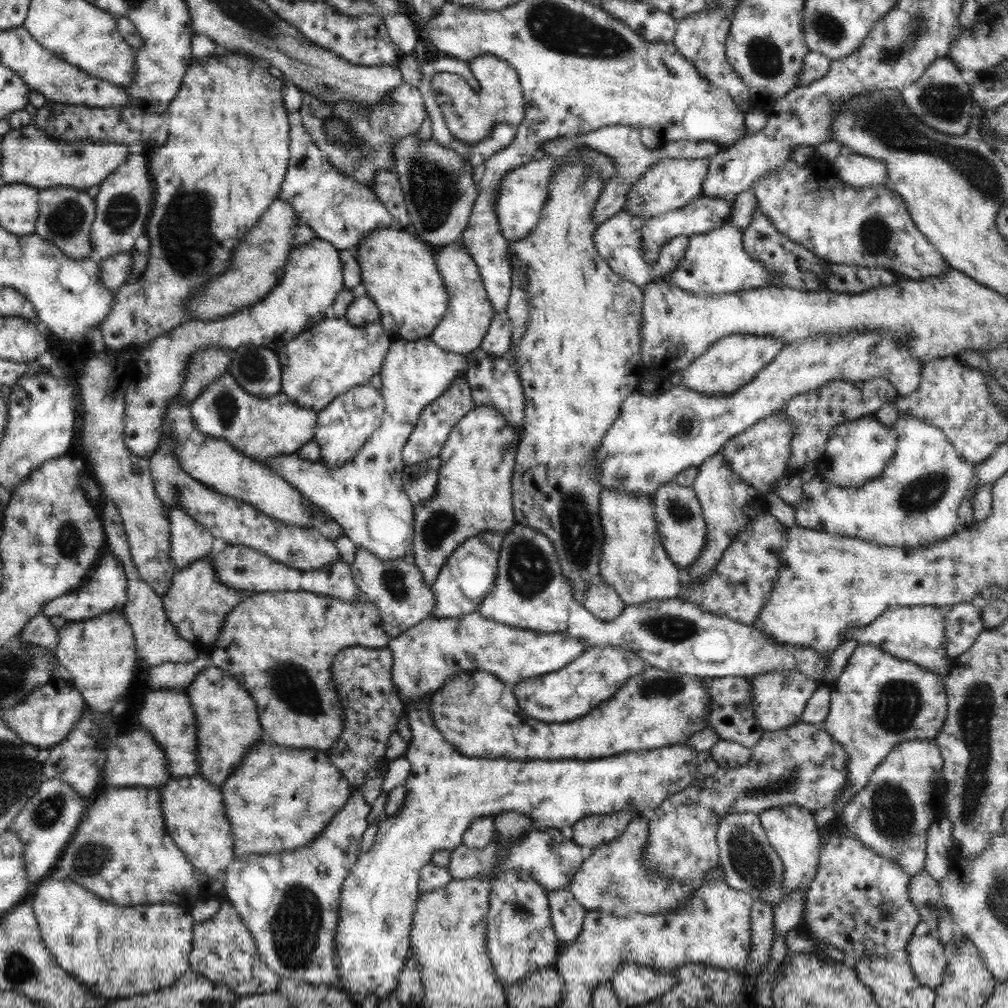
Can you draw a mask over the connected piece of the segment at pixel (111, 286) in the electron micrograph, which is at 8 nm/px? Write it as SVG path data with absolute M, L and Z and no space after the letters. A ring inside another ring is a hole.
M118 252L97 260L97 266L103 286L114 293L123 283L130 280L132 258L129 252Z

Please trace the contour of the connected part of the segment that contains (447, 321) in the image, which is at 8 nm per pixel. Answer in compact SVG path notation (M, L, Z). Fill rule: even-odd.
M460 241L435 250L434 259L448 298L441 321L427 338L444 351L466 355L480 346L492 318L492 307L487 301L477 267Z

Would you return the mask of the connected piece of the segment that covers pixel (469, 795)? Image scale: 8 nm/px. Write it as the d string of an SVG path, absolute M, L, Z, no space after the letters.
M423 697L418 701L409 701L404 707L404 716L406 716L409 730L411 732L410 743L407 745L404 757L409 761L410 769L406 780L404 782L405 799L402 808L393 815L387 815L385 820L380 820L377 832L375 833L373 845L365 852L359 853L354 865L350 868L349 874L345 877L341 885L339 910L337 912L337 927L334 936L334 960L337 964L338 975L340 976L340 986L351 994L355 1001L358 1002L365 995L375 995L377 1000L384 997L387 993L394 992L397 988L398 974L402 971L406 952L409 950L409 931L411 927L411 918L414 910L414 902L418 897L418 872L419 869L429 862L431 856L435 852L453 851L458 845L461 845L463 833L467 830L470 822L478 817L495 816L500 812L519 812L527 819L532 821L534 828L539 830L541 828L563 828L563 826L572 827L577 820L590 815L611 815L615 812L625 811L625 809L633 809L641 815L648 814L655 809L663 800L666 800L669 795L675 794L684 790L686 786L691 785L693 780L697 778L705 778L717 769L715 761L712 759L709 751L693 752L692 748L687 743L679 743L674 745L667 745L655 750L646 751L627 751L622 752L621 755L613 755L601 757L598 759L563 759L563 760L511 760L511 759L488 759L488 758L473 758L471 756L460 755L451 744L444 741L438 729L432 723L430 712L430 697Z

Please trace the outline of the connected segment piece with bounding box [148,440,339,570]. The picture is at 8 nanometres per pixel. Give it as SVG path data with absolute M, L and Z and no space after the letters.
M165 440L158 446L159 448L148 457L148 469L154 492L167 511L171 507L180 508L180 511L187 513L196 523L204 526L212 537L225 540L227 545L252 548L291 568L315 570L333 564L338 559L339 553L335 545L321 536L316 529L283 524L280 520L265 516L242 500L219 494L203 486L178 466L172 454L171 440Z

